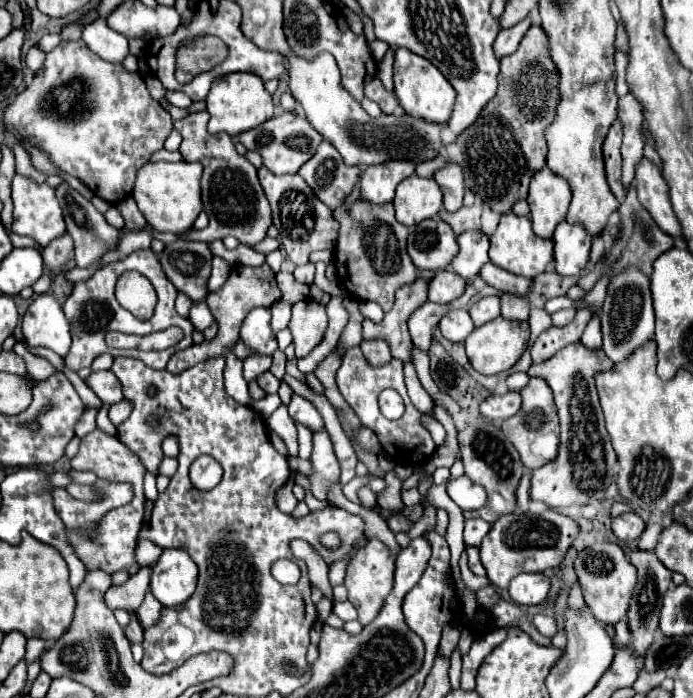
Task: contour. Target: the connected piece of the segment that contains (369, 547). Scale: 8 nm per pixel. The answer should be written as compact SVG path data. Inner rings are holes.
M370 539L356 553L356 557L350 561L344 585L348 589L348 601L356 607L358 621L362 625L368 625L378 617L378 611L382 609L386 595L392 591L392 587L394 587L394 561L396 561L396 555L392 555L390 549L378 539Z

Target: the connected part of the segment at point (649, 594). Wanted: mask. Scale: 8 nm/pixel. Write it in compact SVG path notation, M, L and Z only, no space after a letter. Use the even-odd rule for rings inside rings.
M632 551L630 563L638 569L638 583L630 601L628 609L628 621L632 631L632 647L642 655L654 641L654 631L658 629L658 611L662 607L662 595L668 591L672 583L672 573L660 563L660 559L654 555L654 551Z

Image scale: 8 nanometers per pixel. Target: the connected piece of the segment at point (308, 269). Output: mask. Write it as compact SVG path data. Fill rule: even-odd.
M306 263L306 265L300 265L300 267L296 267L296 271L294 271L294 277L296 277L298 281L302 281L302 283L308 283L308 285L312 285L312 281L314 281L314 265L312 265L312 263Z

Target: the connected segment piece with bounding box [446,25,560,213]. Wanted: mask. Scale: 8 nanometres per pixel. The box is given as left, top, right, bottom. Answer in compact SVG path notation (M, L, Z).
M532 25L526 31L516 53L500 61L496 97L490 99L490 103L486 103L482 115L478 115L472 127L468 127L462 135L458 135L456 141L446 145L446 157L454 159L454 163L458 163L464 171L466 189L476 193L492 211L508 213L516 201L528 197L528 185L534 173L546 167L546 127L554 121L558 103L560 103L558 69L550 59L550 45L546 39L546 31L542 31L542 25Z

